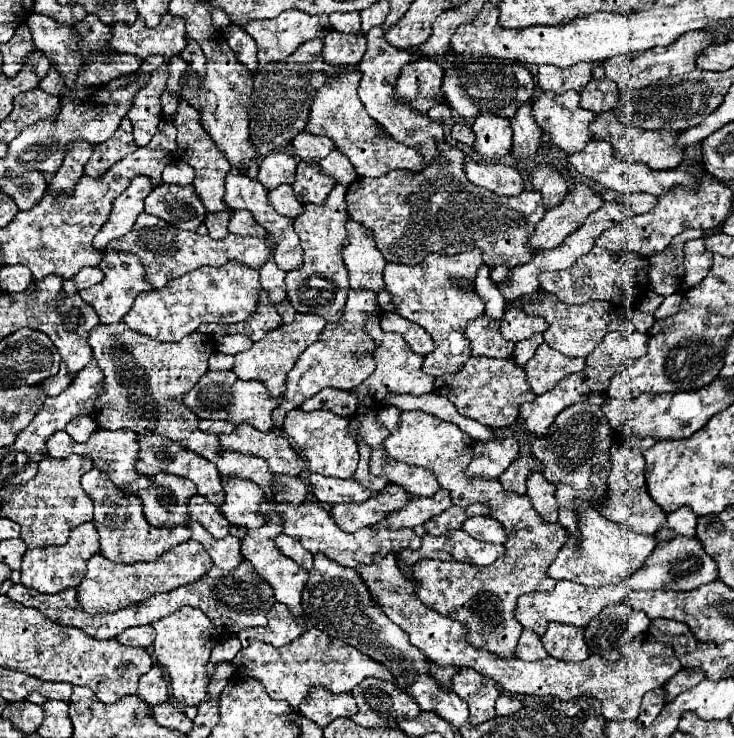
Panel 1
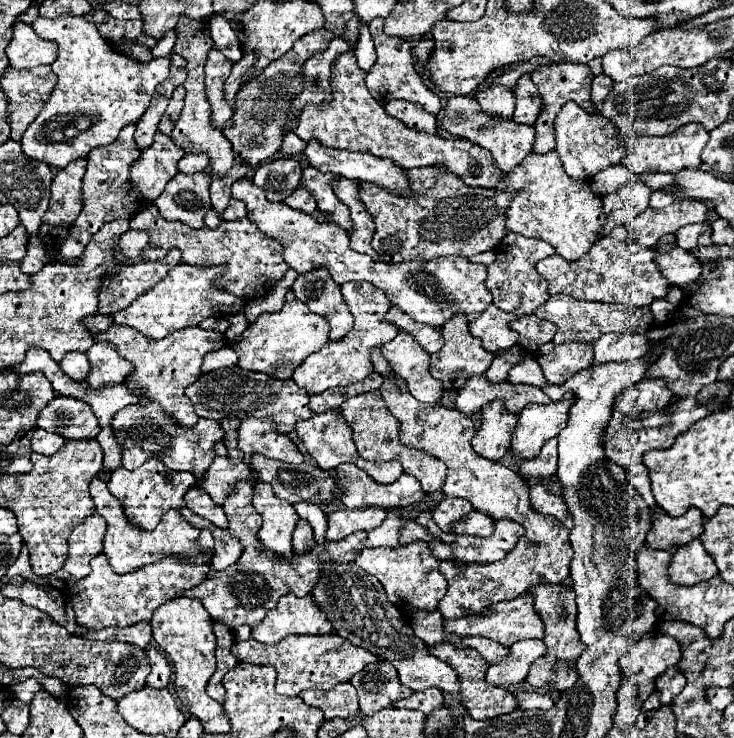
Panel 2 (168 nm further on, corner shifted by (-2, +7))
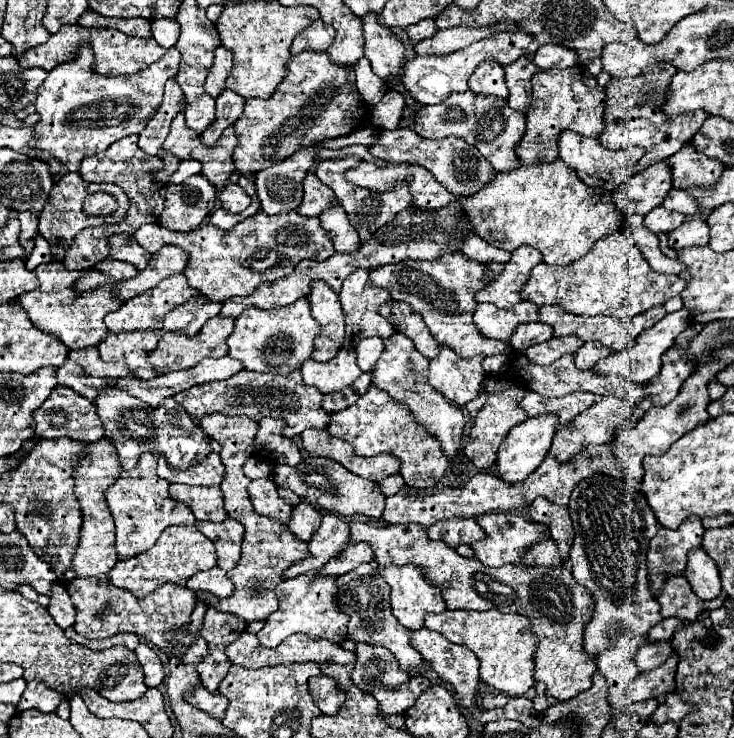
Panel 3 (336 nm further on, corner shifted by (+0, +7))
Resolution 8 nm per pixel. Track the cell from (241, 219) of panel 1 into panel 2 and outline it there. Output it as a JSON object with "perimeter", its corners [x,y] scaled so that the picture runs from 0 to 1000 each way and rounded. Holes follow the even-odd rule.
{"perimeter":[[[316,268],[302,293],[305,293],[305,298],[327,298],[327,295],[335,293],[335,276],[330,271]]]}

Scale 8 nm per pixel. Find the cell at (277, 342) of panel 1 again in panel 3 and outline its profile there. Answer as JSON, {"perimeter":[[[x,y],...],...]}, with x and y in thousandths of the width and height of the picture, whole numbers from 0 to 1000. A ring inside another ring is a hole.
{"perimeter":[[[417,404],[371,420],[338,417],[322,434],[316,455],[311,458],[311,482],[327,488],[332,499],[343,504],[395,507],[428,480],[428,461],[433,453],[436,439],[422,428],[422,412]]]}

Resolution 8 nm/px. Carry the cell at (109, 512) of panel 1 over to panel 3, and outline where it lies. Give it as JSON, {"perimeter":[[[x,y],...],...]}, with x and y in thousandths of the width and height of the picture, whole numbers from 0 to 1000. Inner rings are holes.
{"perimeter":[[[229,713],[202,748],[185,751],[174,759],[161,759],[147,780],[155,794],[172,797],[185,808],[199,808],[204,799],[215,797],[223,789],[251,794],[259,780],[272,772],[286,772],[289,767],[294,767],[292,737],[275,721],[270,721],[267,713]]]}

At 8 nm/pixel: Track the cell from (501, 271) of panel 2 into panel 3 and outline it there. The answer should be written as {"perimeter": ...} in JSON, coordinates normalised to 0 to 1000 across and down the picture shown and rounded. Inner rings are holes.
{"perimeter":[[[708,333],[698,339],[695,355],[687,358],[684,369],[676,379],[651,396],[651,409],[668,409],[678,417],[698,417],[700,412],[711,409],[711,385],[722,379],[722,369],[730,358],[738,355],[738,344],[725,333]]]}

